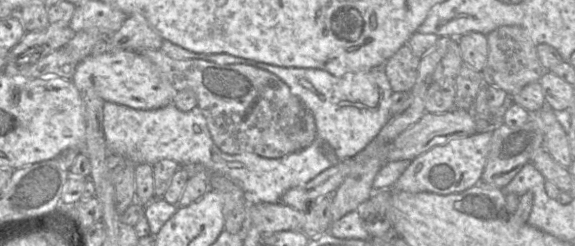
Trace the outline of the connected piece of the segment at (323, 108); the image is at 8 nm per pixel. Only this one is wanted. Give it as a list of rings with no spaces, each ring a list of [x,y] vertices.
[[[166,39],[160,50],[173,59],[202,59],[220,65],[247,64],[275,74],[313,114],[316,139],[300,151],[281,158],[265,158],[250,152],[232,155],[216,146],[206,118],[198,107],[183,112],[170,103],[158,109],[140,110],[105,101],[103,130],[109,155],[122,155],[134,164],[153,165],[160,160],[170,159],[181,166],[202,167],[211,174],[230,178],[260,202],[278,203],[289,189],[304,185],[334,164],[355,157],[376,138],[390,118],[393,91],[384,66],[336,77],[317,68],[277,66],[228,53],[195,53]]]

